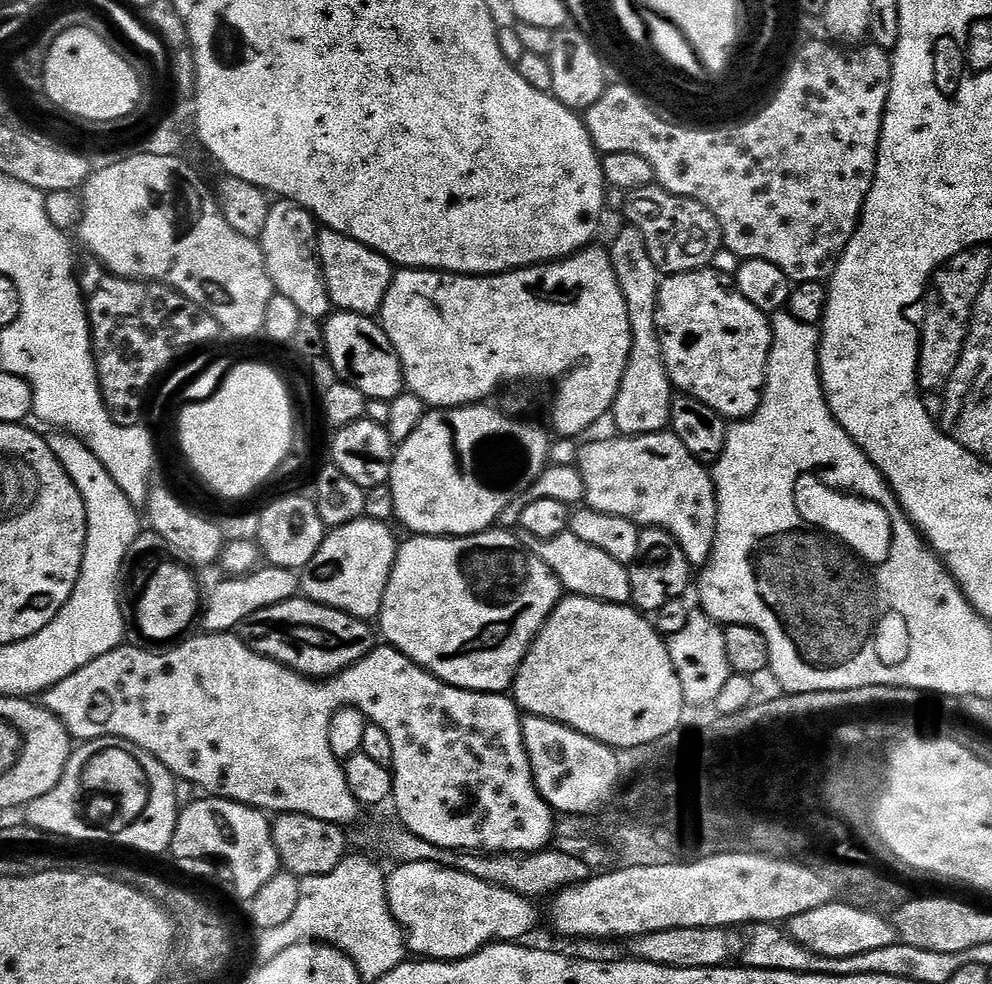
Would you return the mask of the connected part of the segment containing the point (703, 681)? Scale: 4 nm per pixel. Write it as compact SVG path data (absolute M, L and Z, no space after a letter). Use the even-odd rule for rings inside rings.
M703 614L689 615L686 626L667 637L668 653L682 682L685 705L715 705L727 680L734 674L726 658L724 628Z

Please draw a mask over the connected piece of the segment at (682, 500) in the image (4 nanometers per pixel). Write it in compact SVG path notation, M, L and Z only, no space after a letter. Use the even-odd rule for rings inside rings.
M670 430L651 432L645 436L621 435L620 440L596 440L579 449L578 467L584 483L584 499L587 507L602 514L614 514L618 518L633 520L641 529L666 530L682 546L689 564L703 566L712 557L718 526L718 502L712 473L697 460L686 446Z

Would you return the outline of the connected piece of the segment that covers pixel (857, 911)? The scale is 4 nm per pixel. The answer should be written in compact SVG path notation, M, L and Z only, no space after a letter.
M833 902L818 906L818 910L806 910L806 914L798 914L786 921L788 928L787 939L793 944L801 944L808 952L813 952L826 958L850 958L854 954L866 954L870 950L882 950L882 946L890 946L897 943L896 929L888 924L879 912L867 912L861 908L855 908L843 902Z

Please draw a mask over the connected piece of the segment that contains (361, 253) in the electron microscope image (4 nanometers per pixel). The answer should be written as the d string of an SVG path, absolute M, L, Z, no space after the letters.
M324 228L318 236L318 261L333 309L359 316L375 317L379 313L394 275L391 260L354 238L335 232L333 228Z

